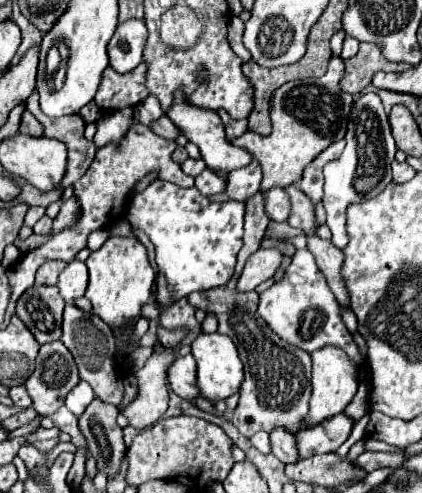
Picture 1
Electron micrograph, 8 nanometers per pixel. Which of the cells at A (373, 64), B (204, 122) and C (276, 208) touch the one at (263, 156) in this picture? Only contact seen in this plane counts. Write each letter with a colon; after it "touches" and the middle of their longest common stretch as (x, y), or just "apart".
A: touches (343, 90)
B: touches (244, 148)
C: touches (272, 187)

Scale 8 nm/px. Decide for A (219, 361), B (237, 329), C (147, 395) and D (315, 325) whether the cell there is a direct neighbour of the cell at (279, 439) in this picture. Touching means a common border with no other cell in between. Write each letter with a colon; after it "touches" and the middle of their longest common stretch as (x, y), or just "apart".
A: apart
B: touches (283, 427)
C: apart
D: apart

